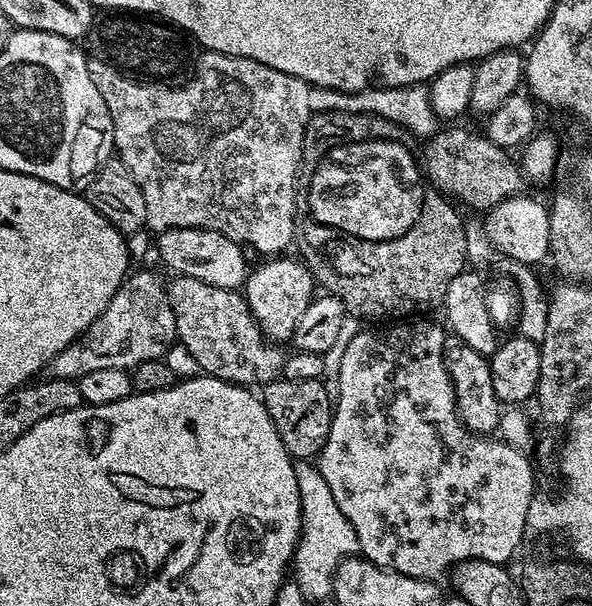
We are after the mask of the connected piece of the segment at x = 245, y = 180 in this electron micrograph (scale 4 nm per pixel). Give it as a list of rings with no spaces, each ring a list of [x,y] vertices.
[[[204,51],[198,57],[195,75],[182,86],[140,82],[100,60],[88,59],[87,65],[89,74],[93,78],[93,82],[97,82],[97,90],[101,90],[101,98],[105,98],[105,106],[109,106],[109,114],[113,118],[113,138],[115,139],[117,159],[127,167],[129,174],[133,174],[137,186],[141,186],[141,195],[145,198],[146,227],[152,228],[152,233],[158,234],[174,228],[204,228],[213,230],[217,234],[225,234],[225,238],[237,242],[240,246],[267,252],[263,254],[286,253],[283,251],[290,246],[291,240],[293,244],[296,239],[295,194],[297,185],[295,183],[299,180],[299,163],[302,162],[303,155],[305,155],[303,146],[305,130],[313,115],[309,110],[309,90],[312,85],[293,74],[273,70],[273,66],[265,66],[253,58],[226,56],[220,52],[209,51]]]

